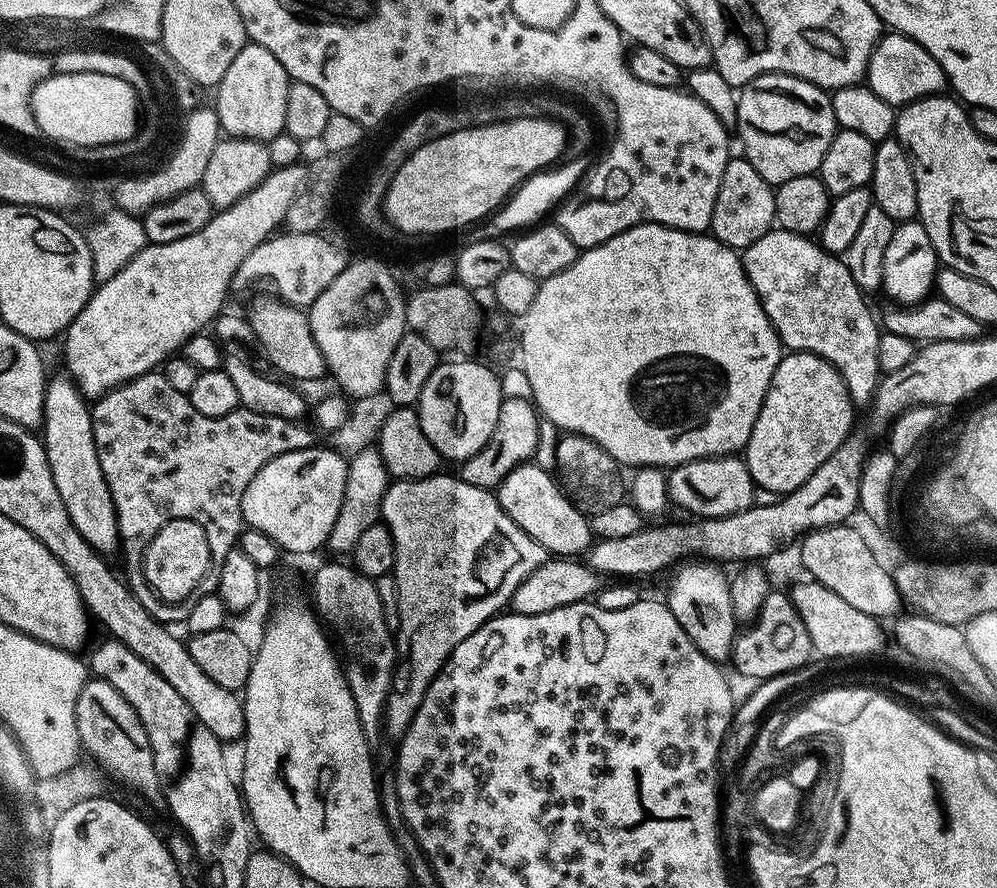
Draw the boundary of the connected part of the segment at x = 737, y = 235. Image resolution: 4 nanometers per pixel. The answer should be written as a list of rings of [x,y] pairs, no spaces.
[[[732,158],[729,159],[726,170],[722,170],[722,186],[718,186],[718,198],[714,198],[714,214],[712,215],[712,226],[710,229],[711,235],[715,236],[716,239],[720,240],[726,246],[737,250],[743,250],[751,246],[754,242],[758,242],[758,238],[762,238],[762,234],[772,231],[774,225],[777,223],[775,214],[775,191],[773,185],[766,182],[766,178],[762,178],[762,174],[758,174],[758,170],[754,170],[754,166],[749,160],[743,158]]]

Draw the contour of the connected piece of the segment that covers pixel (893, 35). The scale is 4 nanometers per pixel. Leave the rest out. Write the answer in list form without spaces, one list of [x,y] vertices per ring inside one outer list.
[[[889,31],[881,35],[872,51],[866,73],[866,86],[887,104],[903,106],[927,96],[941,95],[945,91],[946,81],[942,66],[938,66],[936,59],[925,48],[918,46],[918,42],[901,32]]]

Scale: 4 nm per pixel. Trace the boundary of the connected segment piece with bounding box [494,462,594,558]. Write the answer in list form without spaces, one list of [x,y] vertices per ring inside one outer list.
[[[536,462],[519,464],[510,470],[494,495],[505,514],[553,557],[580,558],[592,547],[594,537],[589,517],[575,503],[572,505],[568,501],[569,493],[561,487],[557,477],[539,468]]]

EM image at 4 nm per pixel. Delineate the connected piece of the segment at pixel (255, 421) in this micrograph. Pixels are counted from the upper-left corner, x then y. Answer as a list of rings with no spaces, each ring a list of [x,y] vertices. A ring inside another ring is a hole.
[[[153,370],[142,374],[138,378],[133,380],[127,380],[125,384],[120,384],[116,388],[112,388],[105,394],[105,396],[99,397],[91,405],[92,410],[92,425],[94,426],[94,446],[98,450],[98,462],[102,462],[102,474],[106,474],[106,482],[110,486],[110,494],[114,498],[114,506],[116,507],[116,513],[118,514],[118,522],[120,523],[120,534],[122,537],[122,553],[124,552],[124,560],[128,563],[128,576],[126,575],[126,583],[132,592],[138,598],[138,602],[142,602],[142,606],[146,606],[146,610],[165,626],[175,625],[175,620],[180,622],[187,621],[190,610],[194,610],[194,606],[186,606],[184,608],[162,608],[158,604],[158,600],[144,590],[144,586],[140,586],[144,582],[144,552],[142,550],[142,544],[152,536],[152,532],[162,524],[162,522],[176,522],[176,518],[182,518],[182,516],[194,516],[196,520],[200,522],[206,522],[208,524],[208,530],[210,530],[210,544],[212,544],[212,560],[214,560],[214,568],[210,572],[210,580],[202,584],[202,588],[198,590],[198,594],[194,596],[194,600],[198,602],[198,598],[206,598],[213,595],[219,589],[220,586],[220,567],[222,562],[226,562],[226,554],[230,554],[232,548],[237,547],[240,533],[242,531],[242,525],[244,524],[244,515],[242,514],[242,494],[246,494],[246,486],[250,486],[251,480],[254,478],[254,474],[258,474],[258,470],[262,470],[262,466],[266,466],[266,462],[270,462],[274,458],[278,458],[282,454],[287,452],[293,452],[294,450],[302,450],[303,448],[313,447],[314,440],[312,440],[312,432],[307,428],[307,423],[299,420],[287,420],[286,418],[280,418],[274,414],[262,414],[258,412],[252,412],[248,408],[237,408],[235,412],[226,414],[222,418],[210,418],[206,414],[198,414],[198,410],[194,410],[194,406],[188,401],[187,395],[178,390],[174,390],[174,386],[170,386],[170,382],[166,382],[163,371]]]

